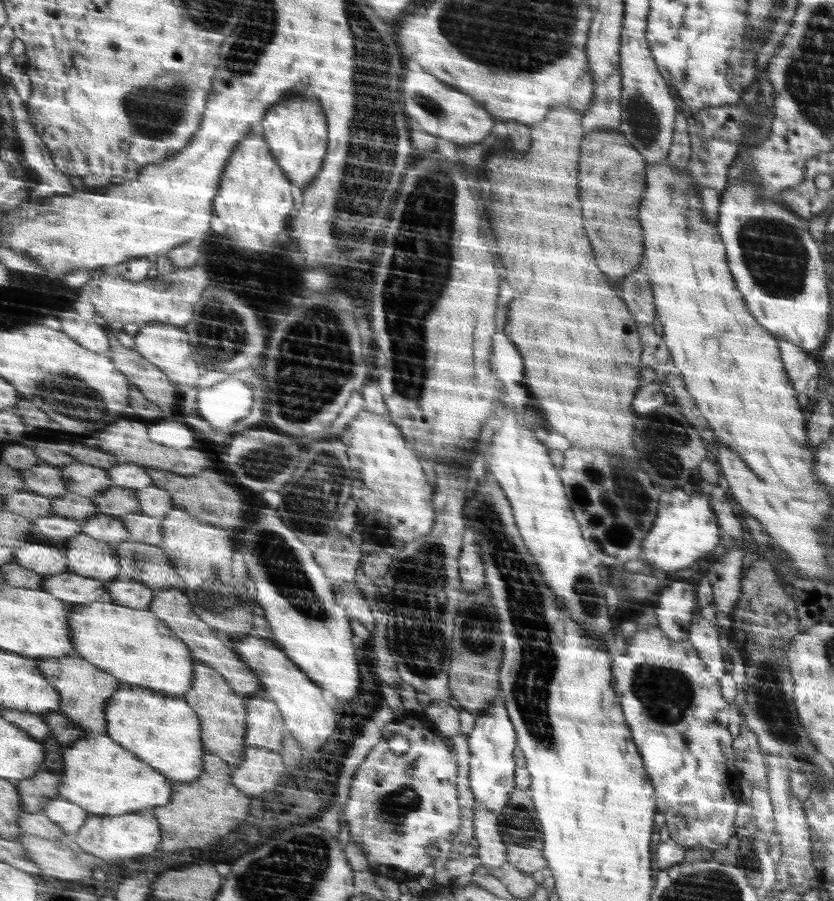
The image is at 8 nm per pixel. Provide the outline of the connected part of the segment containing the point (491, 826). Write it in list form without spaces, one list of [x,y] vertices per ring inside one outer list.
[[[474,806],[474,838],[478,840],[477,856],[482,860],[482,866],[500,868],[507,860],[507,845],[500,834],[499,819],[496,813],[484,806]]]

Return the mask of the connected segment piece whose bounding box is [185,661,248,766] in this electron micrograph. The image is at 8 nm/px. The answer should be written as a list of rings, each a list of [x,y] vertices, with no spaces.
[[[198,661],[196,664],[196,682],[194,688],[185,695],[188,703],[200,713],[203,724],[203,739],[210,753],[224,757],[233,766],[238,766],[244,761],[246,755],[247,705],[245,698],[239,698],[237,692],[224,675],[212,667]]]

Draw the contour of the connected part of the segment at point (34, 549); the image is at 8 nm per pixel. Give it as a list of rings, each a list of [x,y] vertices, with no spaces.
[[[33,540],[26,546],[20,546],[16,551],[14,562],[20,565],[46,573],[58,575],[70,571],[70,561],[66,555],[66,548],[58,544],[42,544]]]

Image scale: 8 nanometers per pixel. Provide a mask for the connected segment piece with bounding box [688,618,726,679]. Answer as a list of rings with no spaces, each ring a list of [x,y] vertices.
[[[698,618],[688,639],[702,658],[703,664],[707,666],[707,672],[721,679],[726,674],[726,670],[715,625],[704,618]]]

